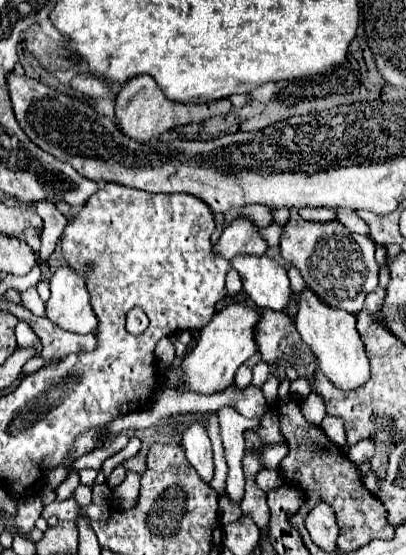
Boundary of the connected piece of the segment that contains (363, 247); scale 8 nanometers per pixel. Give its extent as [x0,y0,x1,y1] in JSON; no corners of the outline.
[281,209,379,315]

